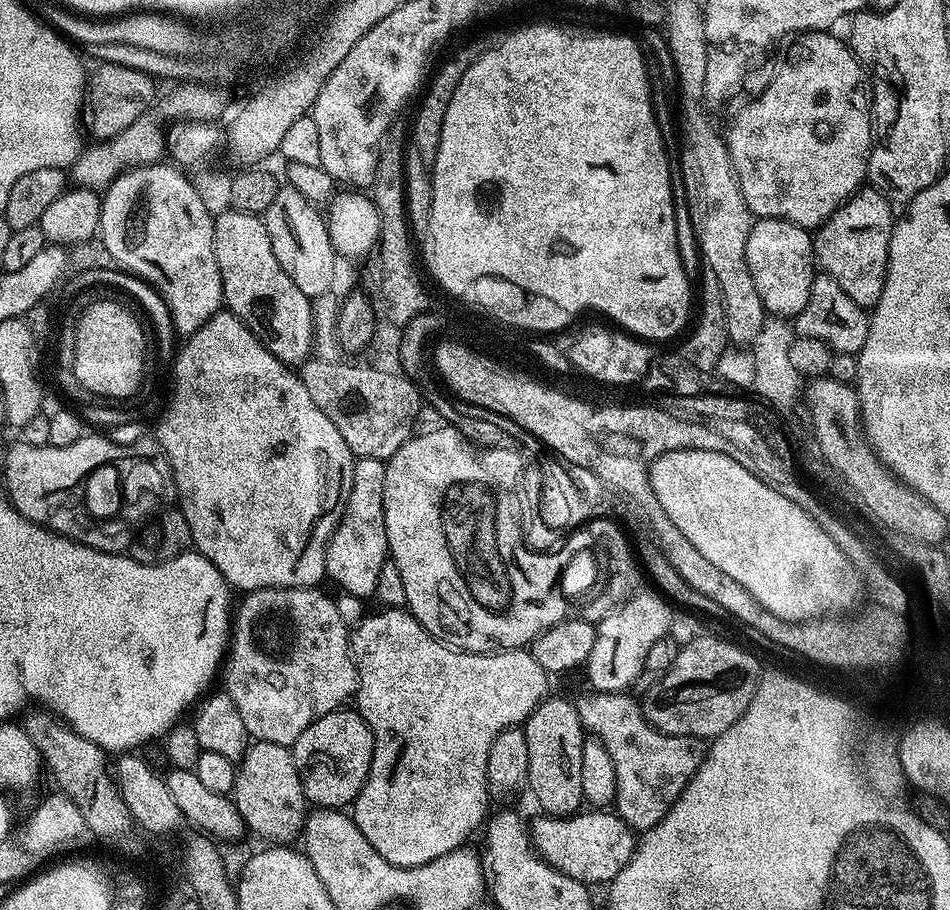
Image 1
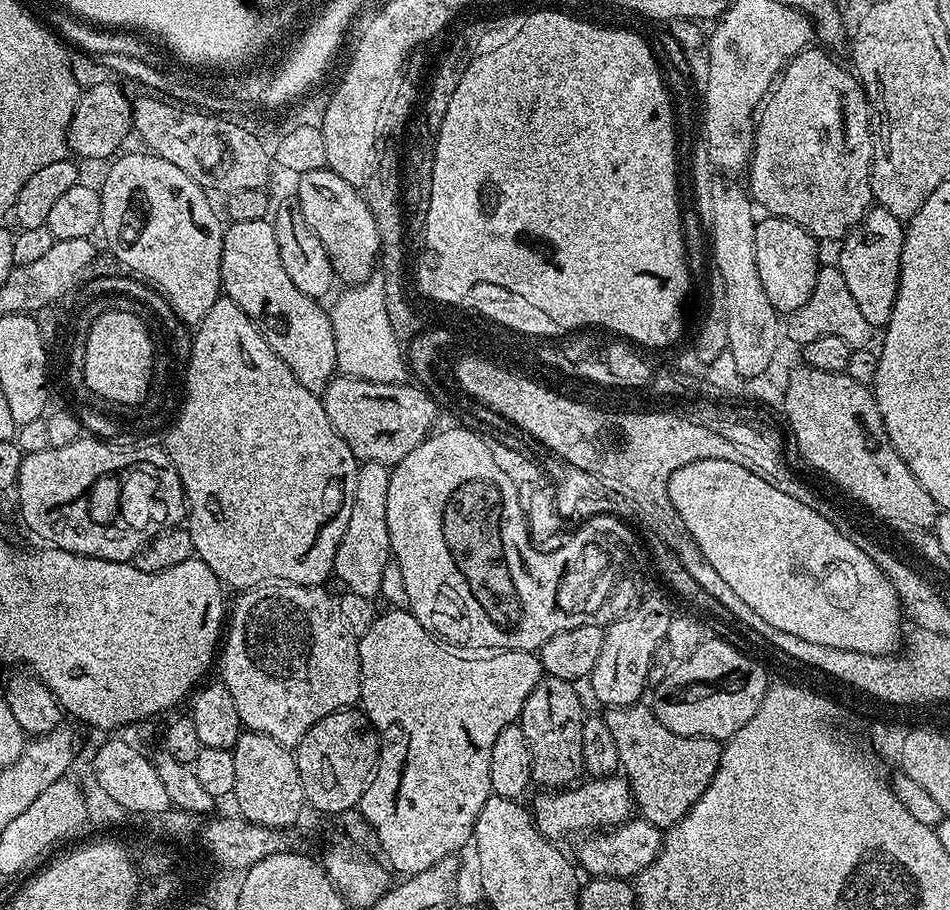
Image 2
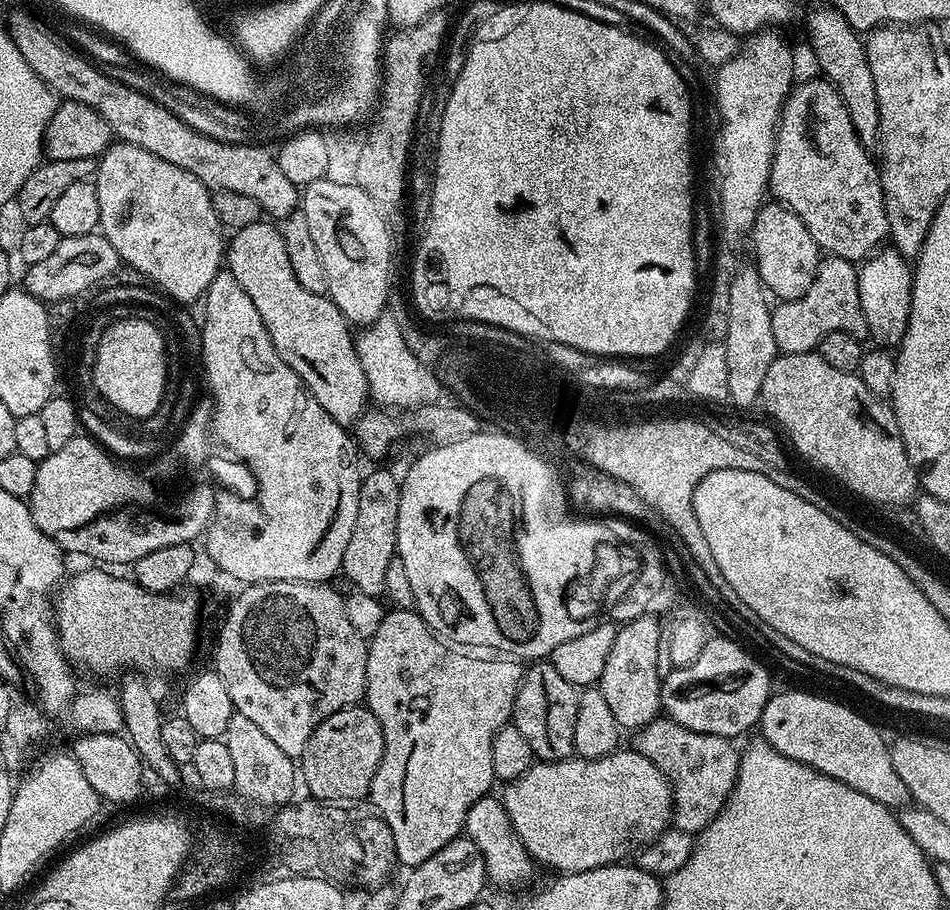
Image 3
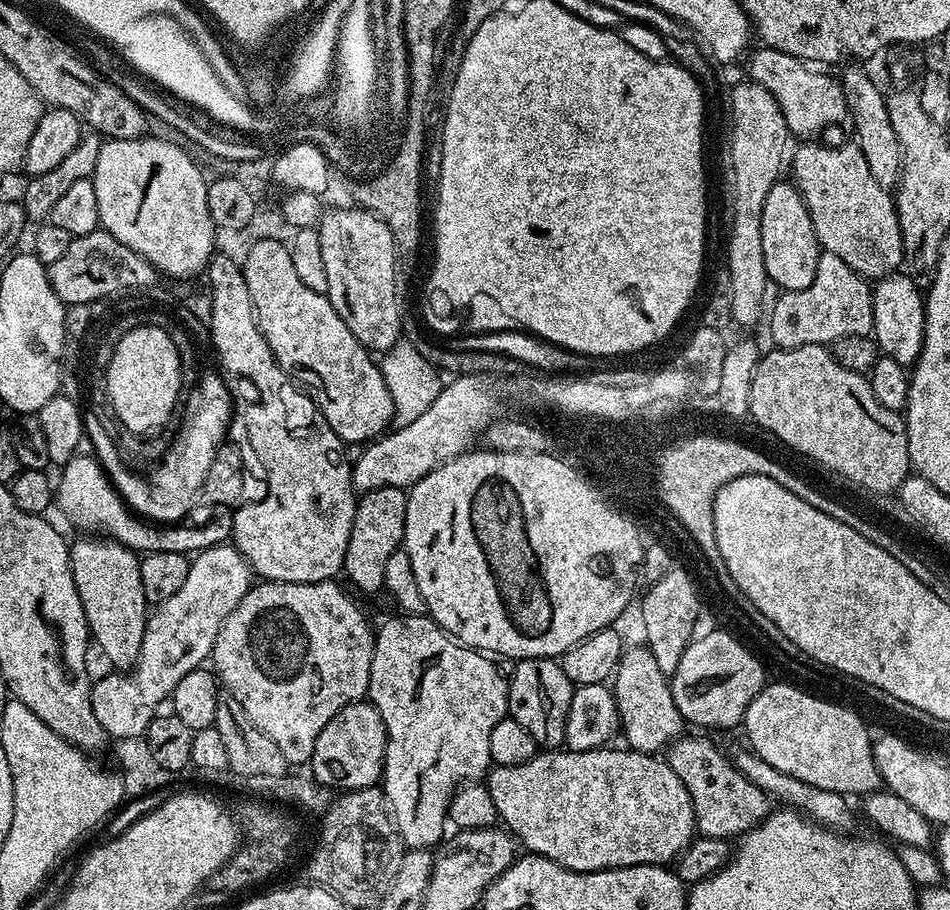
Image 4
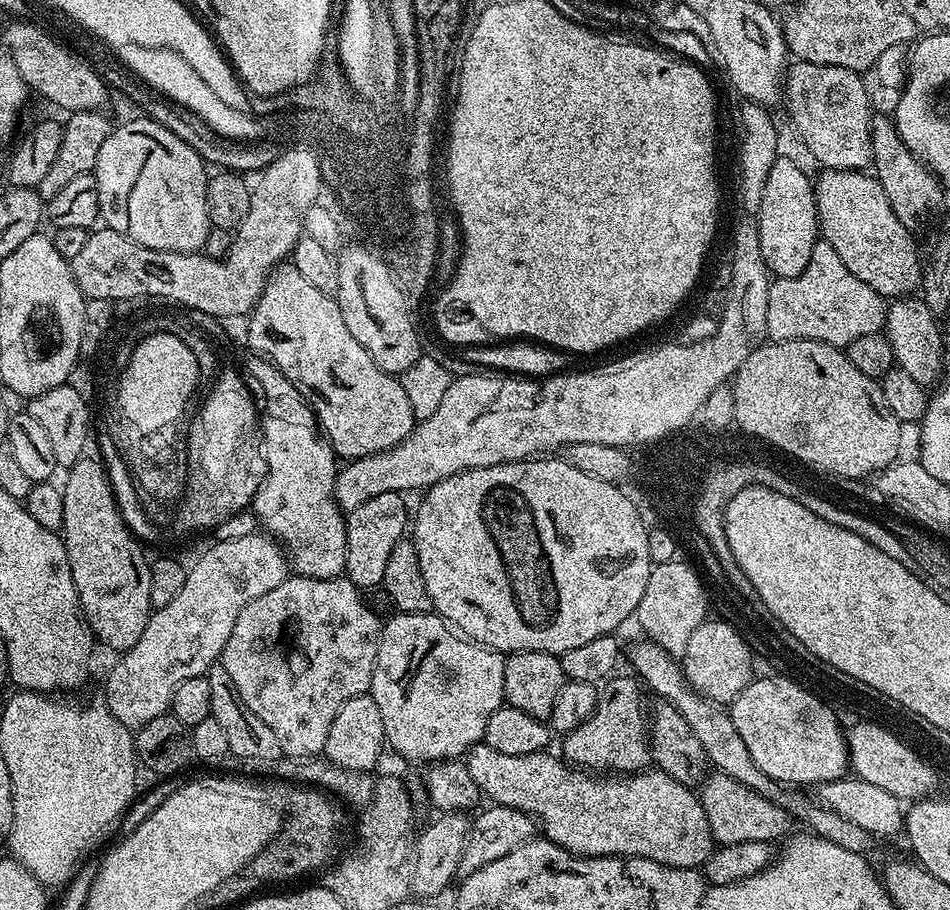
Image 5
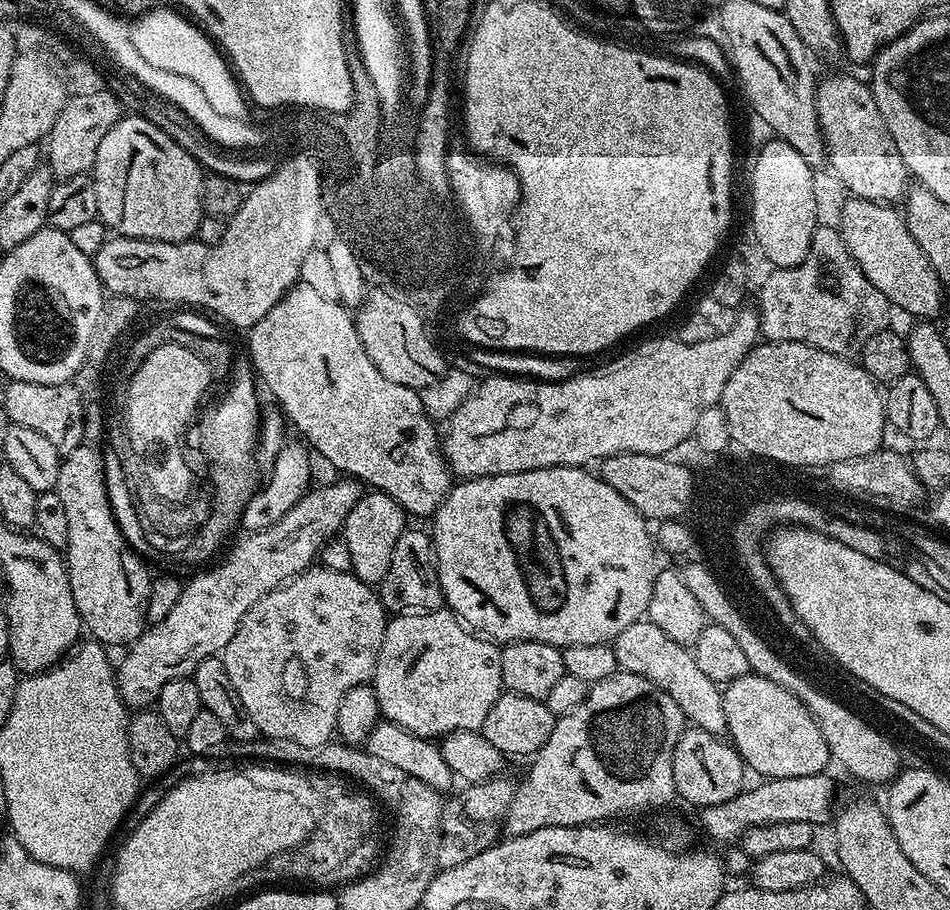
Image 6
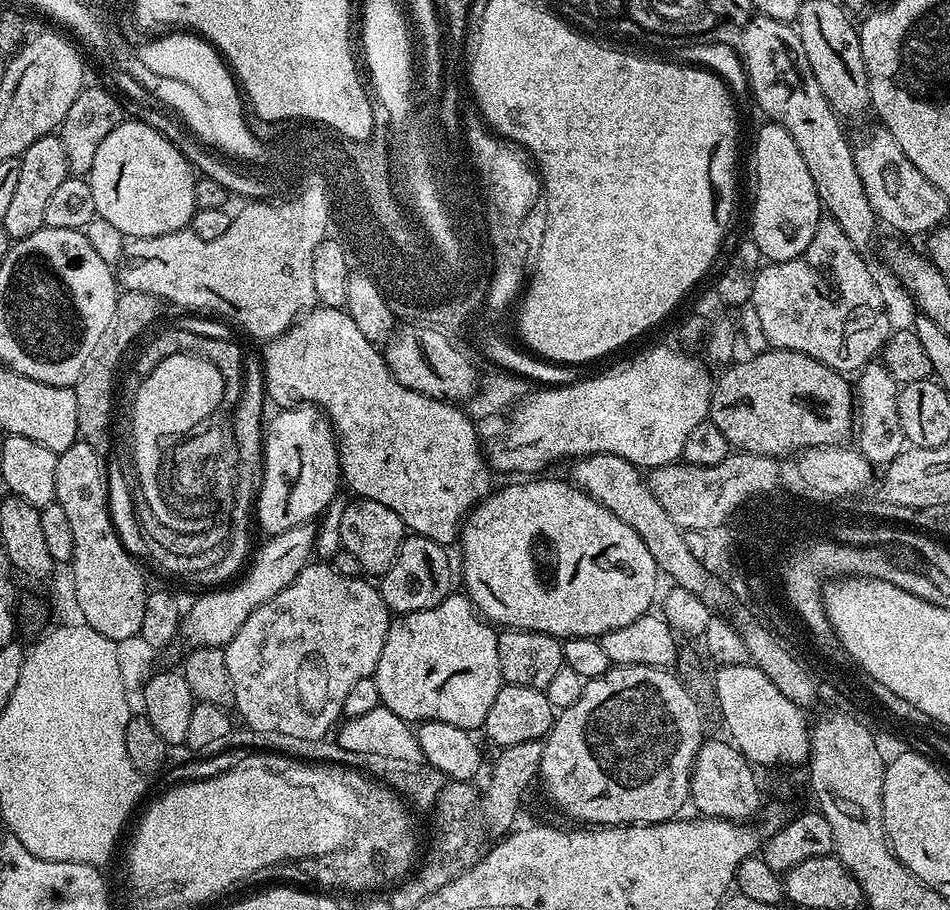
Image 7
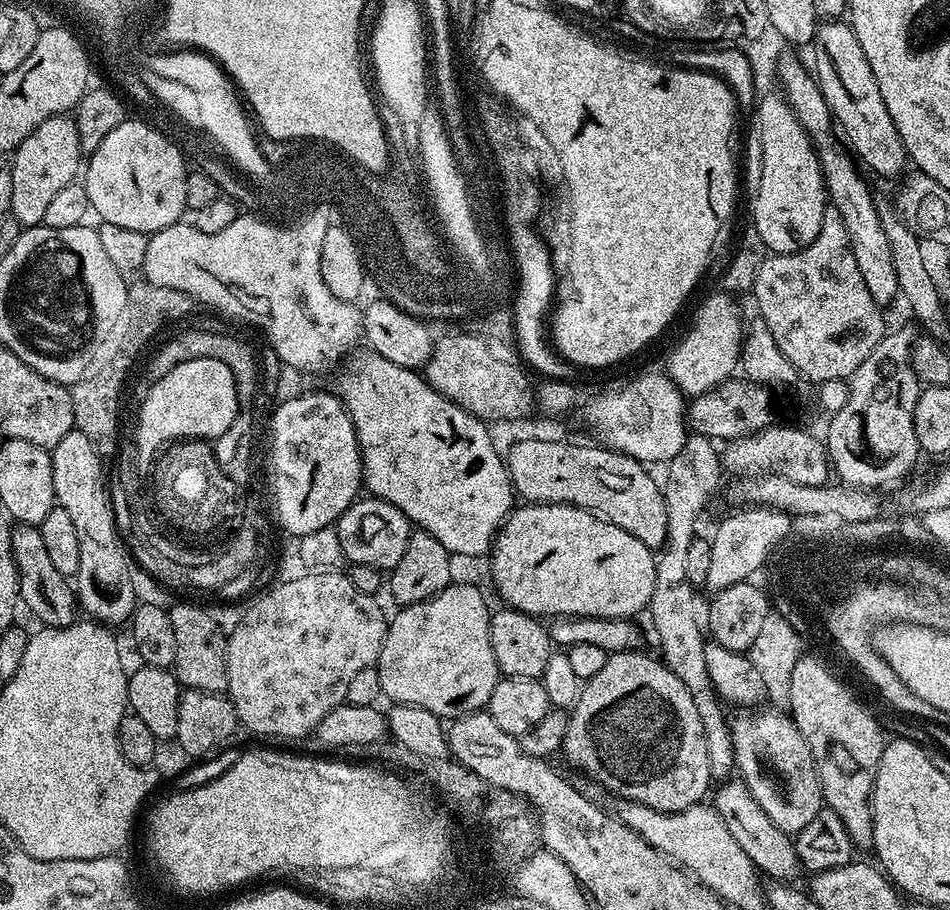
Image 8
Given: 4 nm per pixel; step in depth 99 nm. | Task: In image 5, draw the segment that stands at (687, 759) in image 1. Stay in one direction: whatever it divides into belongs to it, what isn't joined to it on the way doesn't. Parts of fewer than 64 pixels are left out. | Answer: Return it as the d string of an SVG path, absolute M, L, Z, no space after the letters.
M713 771L703 781L698 795L706 810L706 818L710 822L712 839L717 845L737 844L738 842L772 844L777 842L776 840L783 841L793 835L794 821L790 813L782 810L782 806L762 798L762 794L742 786L742 782L734 782L734 778L726 774Z

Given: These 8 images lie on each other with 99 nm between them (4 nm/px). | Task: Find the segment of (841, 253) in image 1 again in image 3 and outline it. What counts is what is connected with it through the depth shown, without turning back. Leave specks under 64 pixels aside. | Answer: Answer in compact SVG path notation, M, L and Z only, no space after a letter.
M891 246L881 247L859 265L858 302L862 302L867 335L872 335L879 347L895 349L906 334L906 326L910 322L912 269L913 265Z

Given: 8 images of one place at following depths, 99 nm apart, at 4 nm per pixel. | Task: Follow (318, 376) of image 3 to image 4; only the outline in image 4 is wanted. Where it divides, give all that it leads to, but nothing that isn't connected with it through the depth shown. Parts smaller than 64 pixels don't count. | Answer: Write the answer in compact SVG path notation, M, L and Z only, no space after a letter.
M256 240L249 246L244 260L242 256L242 267L250 298L254 302L260 333L266 338L280 369L307 389L334 434L338 434L345 445L352 446L371 442L389 431L396 411L390 390L380 373L379 363L374 359L373 353L360 344L358 338L354 338L350 326L342 322L338 310L334 310L327 295L310 290L310 286L305 286L298 279L291 247L285 241L283 244L280 240Z

